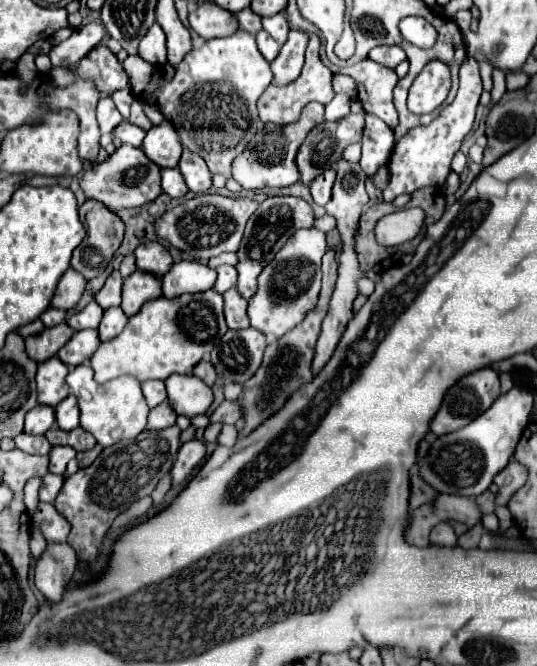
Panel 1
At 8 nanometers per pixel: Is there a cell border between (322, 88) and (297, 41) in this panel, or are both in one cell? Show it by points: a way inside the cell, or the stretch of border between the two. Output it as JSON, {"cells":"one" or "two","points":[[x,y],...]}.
{"cells":"two","points":[[273,83],[276,83],[278,86],[285,86],[285,84],[296,80],[300,75],[305,62],[305,51],[308,47],[310,34]]}

